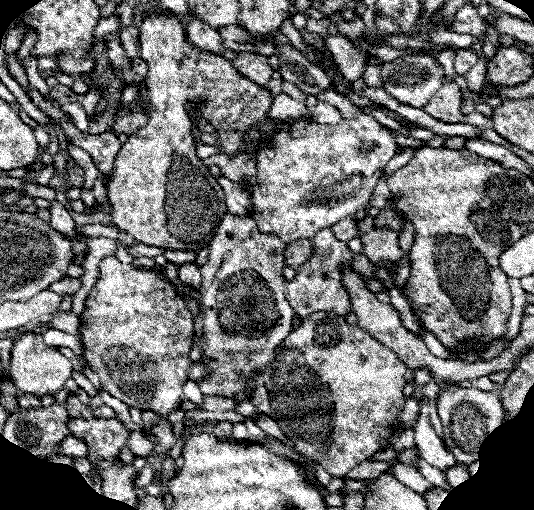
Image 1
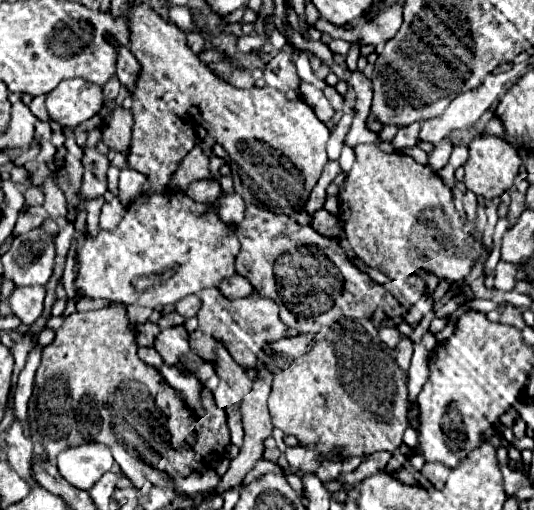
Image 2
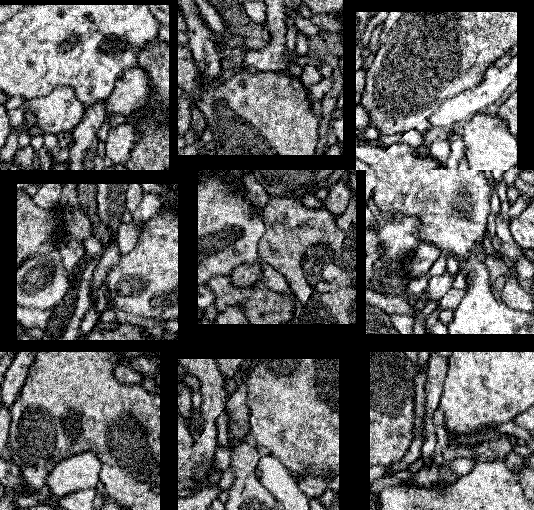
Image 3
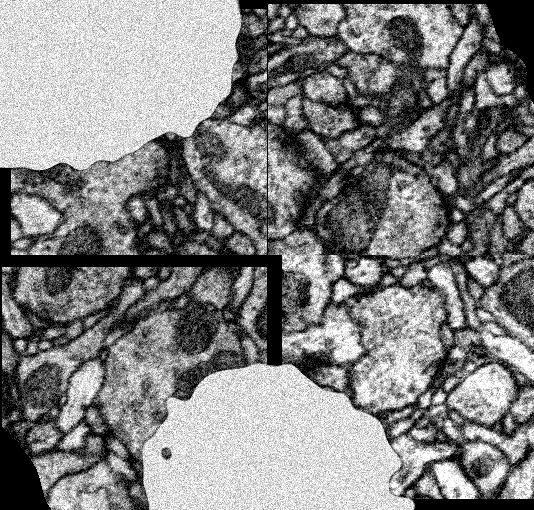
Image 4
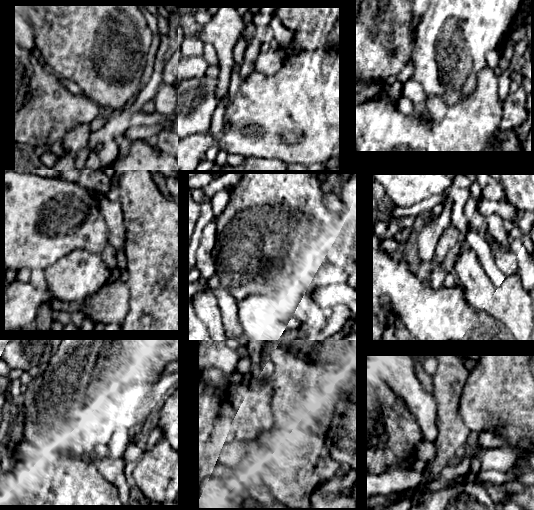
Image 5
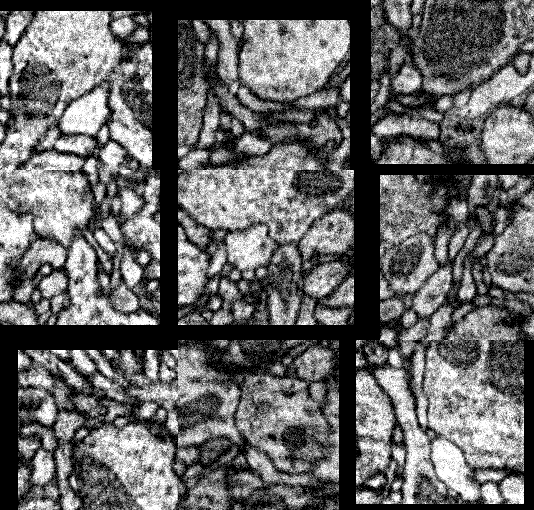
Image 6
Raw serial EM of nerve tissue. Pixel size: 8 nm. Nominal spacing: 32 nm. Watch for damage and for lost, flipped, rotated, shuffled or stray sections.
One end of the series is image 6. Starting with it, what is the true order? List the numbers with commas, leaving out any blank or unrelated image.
6, 4, 3, 1, 2, 5

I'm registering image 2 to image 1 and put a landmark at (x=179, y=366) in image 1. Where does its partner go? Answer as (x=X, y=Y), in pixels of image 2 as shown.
(x=397, y=270)

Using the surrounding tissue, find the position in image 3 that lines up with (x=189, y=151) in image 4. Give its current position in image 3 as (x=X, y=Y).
(x=132, y=307)

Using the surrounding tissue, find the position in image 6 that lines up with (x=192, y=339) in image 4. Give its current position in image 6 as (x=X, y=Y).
(x=462, y=351)

